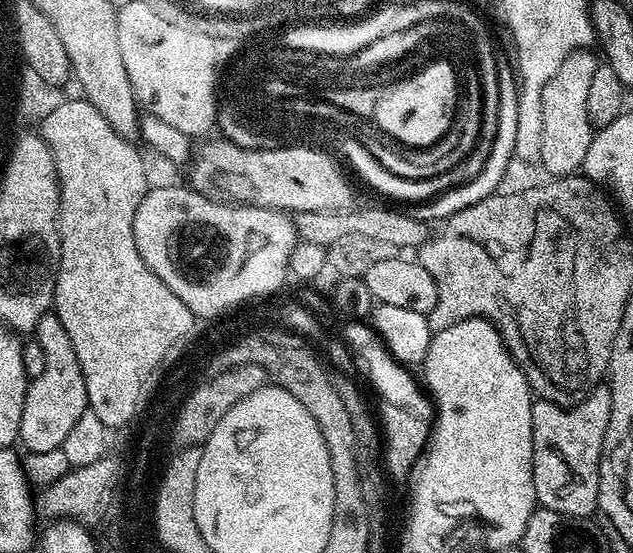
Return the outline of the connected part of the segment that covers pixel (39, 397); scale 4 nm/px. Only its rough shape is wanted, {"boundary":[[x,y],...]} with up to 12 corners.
{"boundary":[[53,311],[32,337],[44,375],[27,384],[18,441],[56,451],[88,387],[72,339]]}

